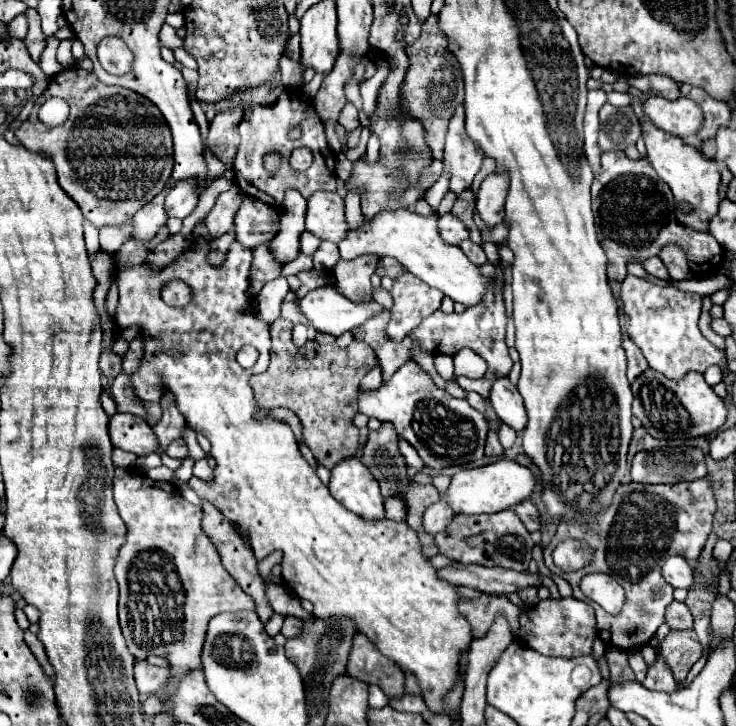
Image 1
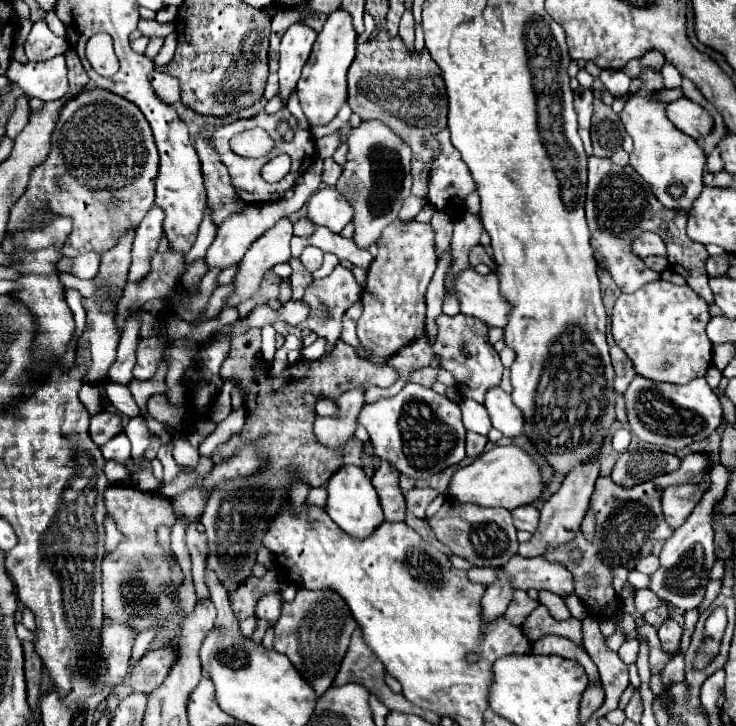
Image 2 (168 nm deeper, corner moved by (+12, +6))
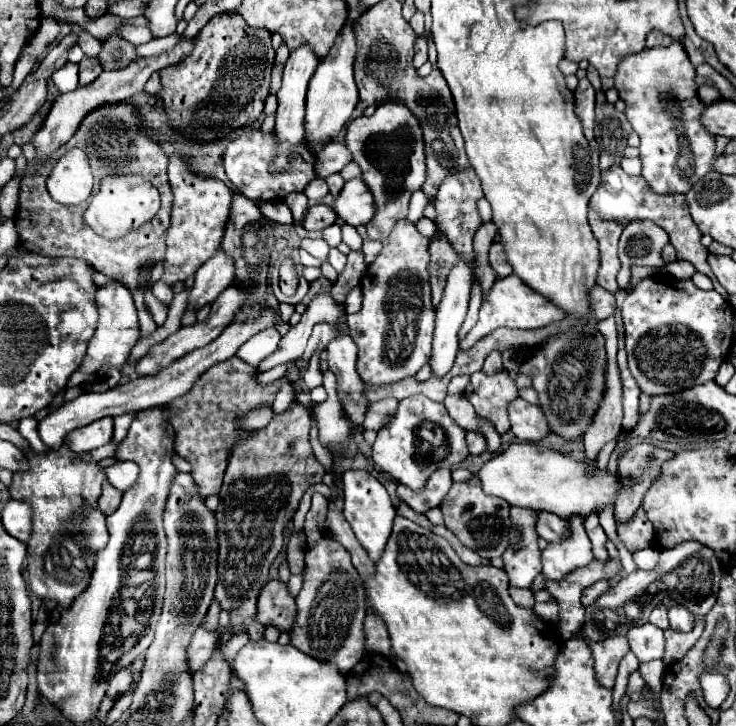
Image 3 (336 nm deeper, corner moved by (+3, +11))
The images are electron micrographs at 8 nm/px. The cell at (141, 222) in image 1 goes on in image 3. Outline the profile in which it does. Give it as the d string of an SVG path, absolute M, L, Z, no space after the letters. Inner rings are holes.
M119 282L99 286L95 290L95 300L97 300L97 308L99 308L99 326L97 326L93 338L89 340L89 348L87 348L87 354L85 354L81 366L69 378L69 386L93 384L93 382L105 378L105 374L111 368L121 370L125 366L125 360L127 360L133 344L139 340L139 318L137 318L137 308L133 304L129 288L125 288Z

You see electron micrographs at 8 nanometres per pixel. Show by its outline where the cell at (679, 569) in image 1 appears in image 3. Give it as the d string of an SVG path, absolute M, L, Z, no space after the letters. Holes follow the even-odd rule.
M645 548L645 550L633 552L633 562L641 570L653 570L657 566L657 560L659 560L659 550L657 548Z

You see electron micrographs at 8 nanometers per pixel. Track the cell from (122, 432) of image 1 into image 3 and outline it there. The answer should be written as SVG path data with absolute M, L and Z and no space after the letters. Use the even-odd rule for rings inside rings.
M101 418L97 422L71 430L65 436L65 442L69 450L79 454L79 452L89 452L93 448L99 448L111 442L111 436L113 436L113 418Z

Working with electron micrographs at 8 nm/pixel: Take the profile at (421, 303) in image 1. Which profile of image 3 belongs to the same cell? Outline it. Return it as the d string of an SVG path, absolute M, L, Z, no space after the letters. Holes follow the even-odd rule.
M399 220L389 240L361 278L363 306L357 314L349 314L347 322L351 338L359 348L357 372L369 388L395 384L397 380L415 376L429 360L429 348L435 330L435 310L429 290L429 240L421 236L415 224Z

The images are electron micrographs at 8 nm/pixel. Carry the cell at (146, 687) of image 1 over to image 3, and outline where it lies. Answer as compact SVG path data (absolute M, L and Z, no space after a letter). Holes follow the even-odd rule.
M203 626L197 628L197 632L193 634L193 640L191 640L189 648L187 648L187 652L189 652L189 666L191 666L193 672L197 668L201 668L207 660L211 660L211 656L217 650L219 642L221 642L221 636L219 636L217 630L209 632Z

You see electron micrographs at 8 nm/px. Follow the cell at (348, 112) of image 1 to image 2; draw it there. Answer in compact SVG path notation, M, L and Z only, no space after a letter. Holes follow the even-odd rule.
M334 131L334 133L326 135L326 137L316 139L316 149L318 149L318 155L320 155L322 159L332 157L332 153L336 151L338 145L340 145L340 131Z

